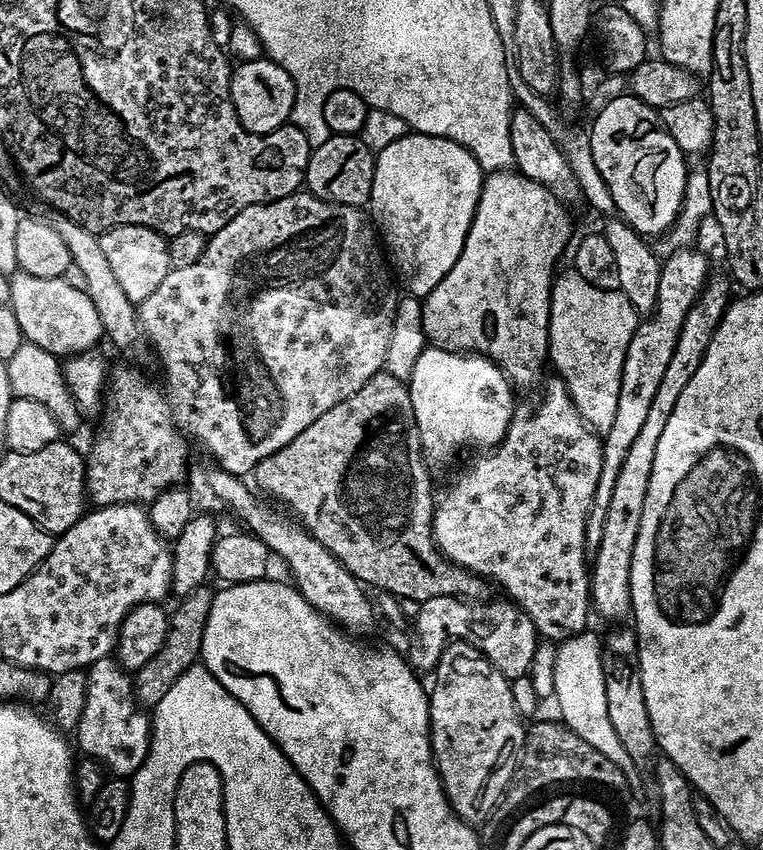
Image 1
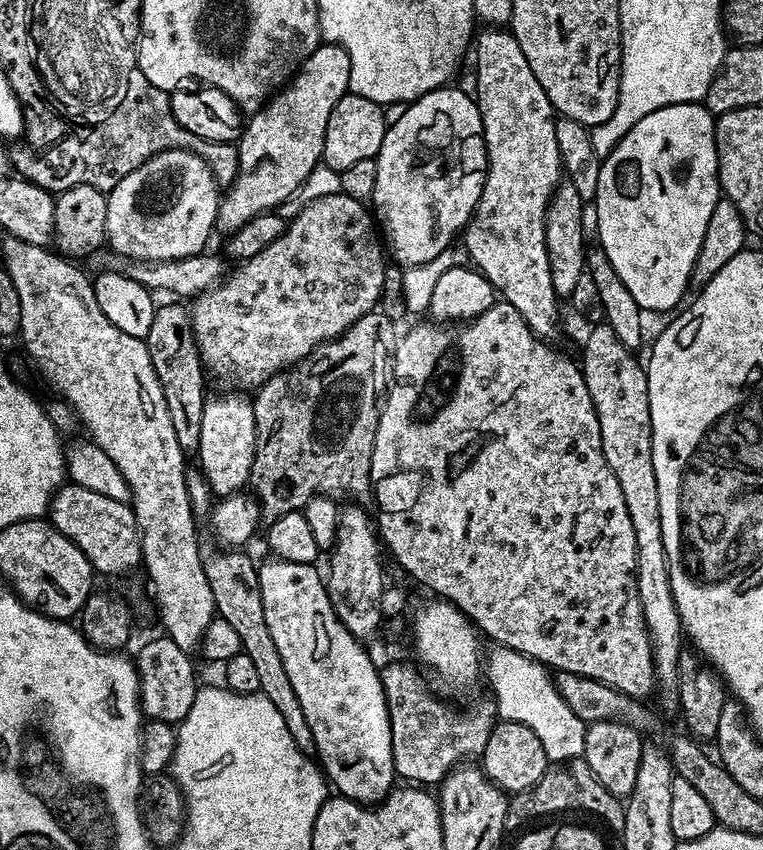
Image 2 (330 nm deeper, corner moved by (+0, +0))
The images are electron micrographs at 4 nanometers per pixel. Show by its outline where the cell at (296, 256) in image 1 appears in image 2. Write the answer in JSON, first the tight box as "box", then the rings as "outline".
{"box":[191,191,386,390],"outline":[[[341,191],[338,194],[330,194],[326,198],[318,198],[314,202],[310,202],[293,220],[287,221],[283,234],[274,242],[270,242],[270,246],[266,246],[266,250],[262,250],[262,254],[254,254],[254,258],[243,261],[237,267],[240,268],[237,272],[229,271],[220,283],[208,288],[191,301],[192,329],[194,330],[194,338],[200,351],[200,360],[204,364],[205,373],[211,379],[213,376],[218,383],[225,384],[223,387],[228,390],[259,389],[264,381],[269,380],[278,372],[283,372],[285,368],[296,364],[302,357],[308,356],[319,344],[325,344],[326,341],[341,336],[353,322],[365,316],[367,312],[373,311],[381,303],[384,295],[384,277],[386,275],[384,258],[386,260],[386,252],[382,247],[381,237],[378,235],[378,224],[373,213],[366,207],[365,201],[350,198]]]}

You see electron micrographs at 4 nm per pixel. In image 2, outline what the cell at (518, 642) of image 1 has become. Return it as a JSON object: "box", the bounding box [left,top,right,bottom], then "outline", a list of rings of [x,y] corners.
{"box":[380,664,498,786],"outline":[[[388,664],[380,668],[380,681],[390,714],[394,766],[401,781],[416,786],[436,786],[453,768],[467,761],[464,760],[467,756],[472,756],[475,752],[476,755],[483,753],[492,733],[492,725],[498,720],[496,706],[491,699],[485,698],[481,704],[476,704],[465,712],[455,712],[444,705],[447,703],[443,699],[429,691],[425,677],[413,668],[408,664]]]}

